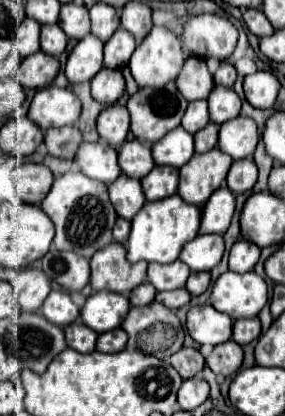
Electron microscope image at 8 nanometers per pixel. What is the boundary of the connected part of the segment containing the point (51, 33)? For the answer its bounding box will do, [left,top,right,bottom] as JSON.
[40,24,68,56]

